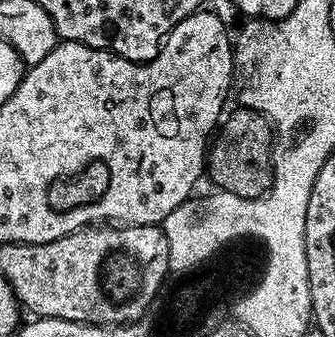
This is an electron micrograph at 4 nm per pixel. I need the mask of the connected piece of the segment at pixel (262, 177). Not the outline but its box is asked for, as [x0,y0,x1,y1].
[205,107,274,200]

